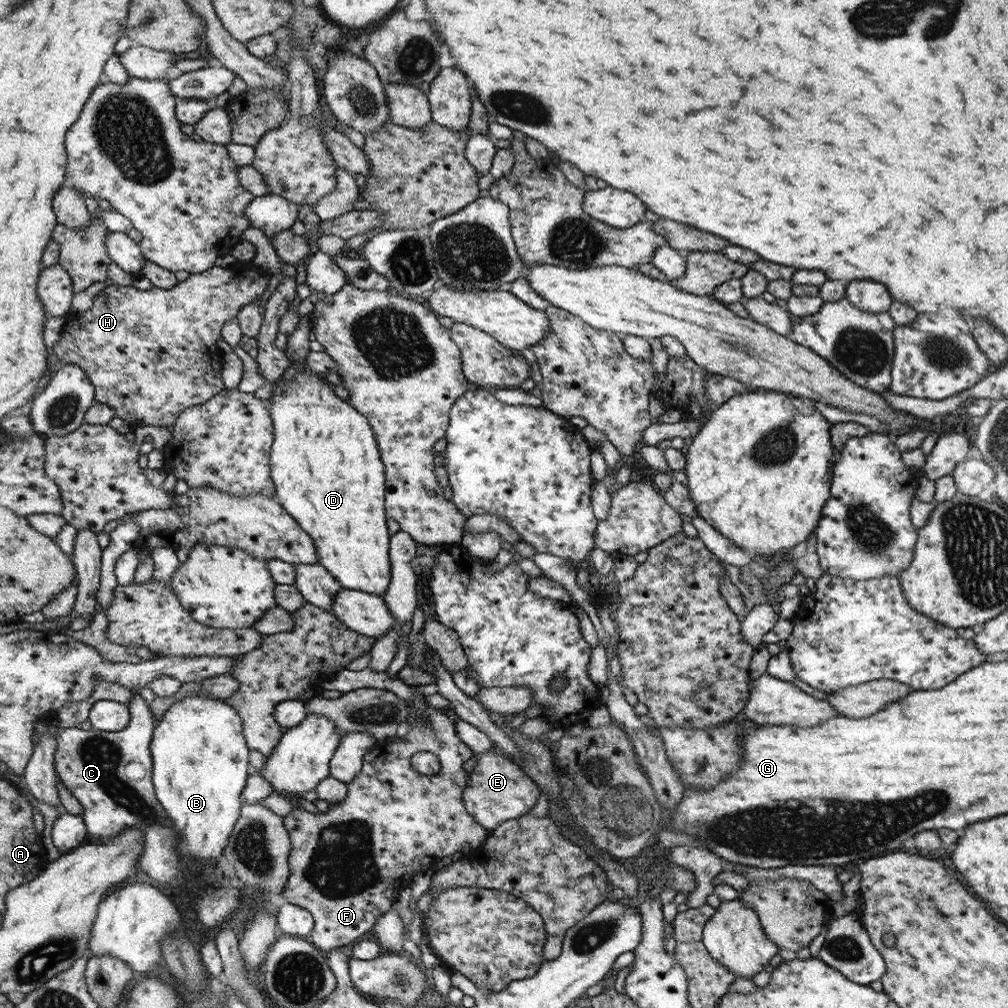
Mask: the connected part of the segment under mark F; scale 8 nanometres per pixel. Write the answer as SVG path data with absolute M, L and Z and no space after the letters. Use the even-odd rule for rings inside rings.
M417 694L410 698L409 702L415 706L415 722L408 726L405 737L397 737L390 742L378 740L371 747L364 755L360 772L347 784L347 797L342 802L339 802L337 805L331 805L325 812L321 813L311 814L305 811L304 808L296 808L284 817L284 825L289 831L290 838L292 838L293 850L289 856L292 872L281 894L289 904L300 905L301 908L308 909L313 914L316 926L310 934L310 940L312 940L312 944L315 944L316 947L323 949L325 952L338 947L349 949L354 942L366 937L375 925L376 920L378 920L378 916L392 909L392 902L394 902L392 898L396 898L396 892L400 888L408 886L406 882L410 882L410 878L424 873L424 870L426 870L426 858L453 857L455 854L458 854L460 848L470 848L471 852L473 852L478 848L484 847L490 836L490 829L487 829L484 825L479 825L474 816L465 807L464 794L469 784L469 772L464 770L464 762L468 762L474 755L473 749L461 739L457 730L454 730L454 722L448 716L444 716L442 712L438 712L438 710L434 710L434 708L429 706L426 696ZM425 718L430 720L430 727L425 726ZM417 752L436 754L441 762L441 769L433 775L420 774L411 763L412 756Z

